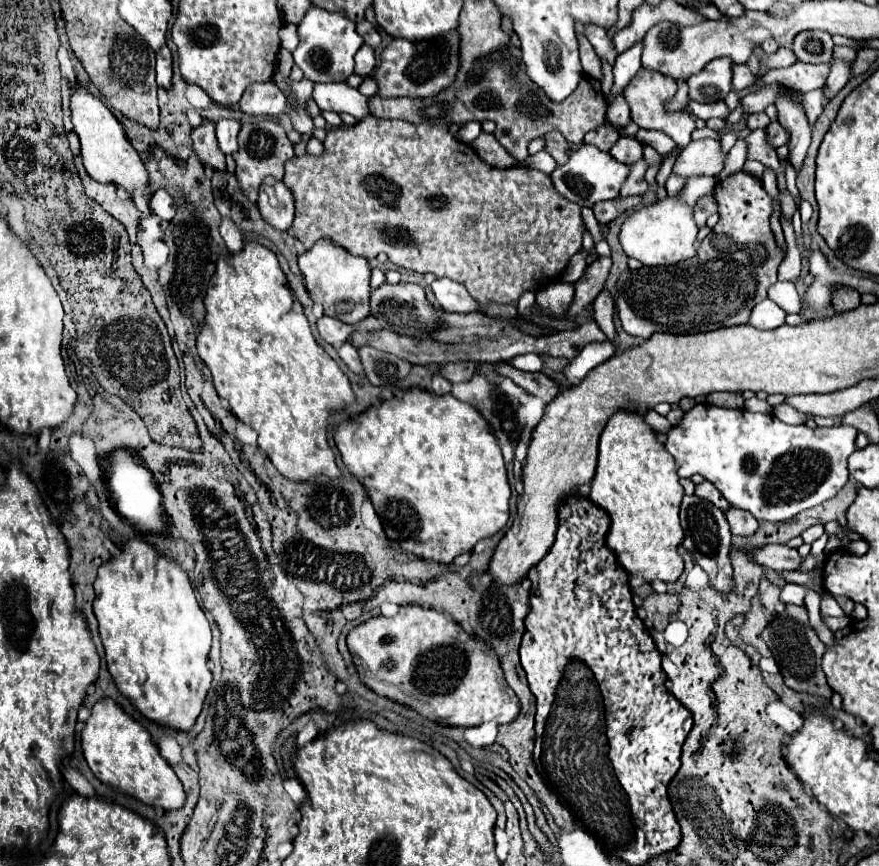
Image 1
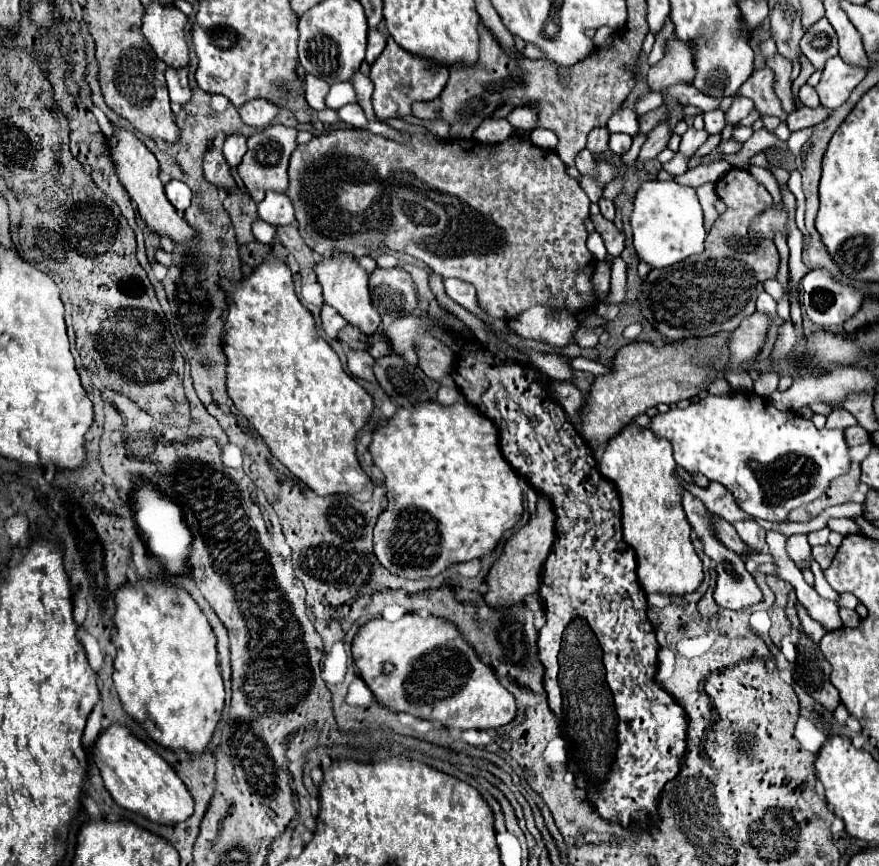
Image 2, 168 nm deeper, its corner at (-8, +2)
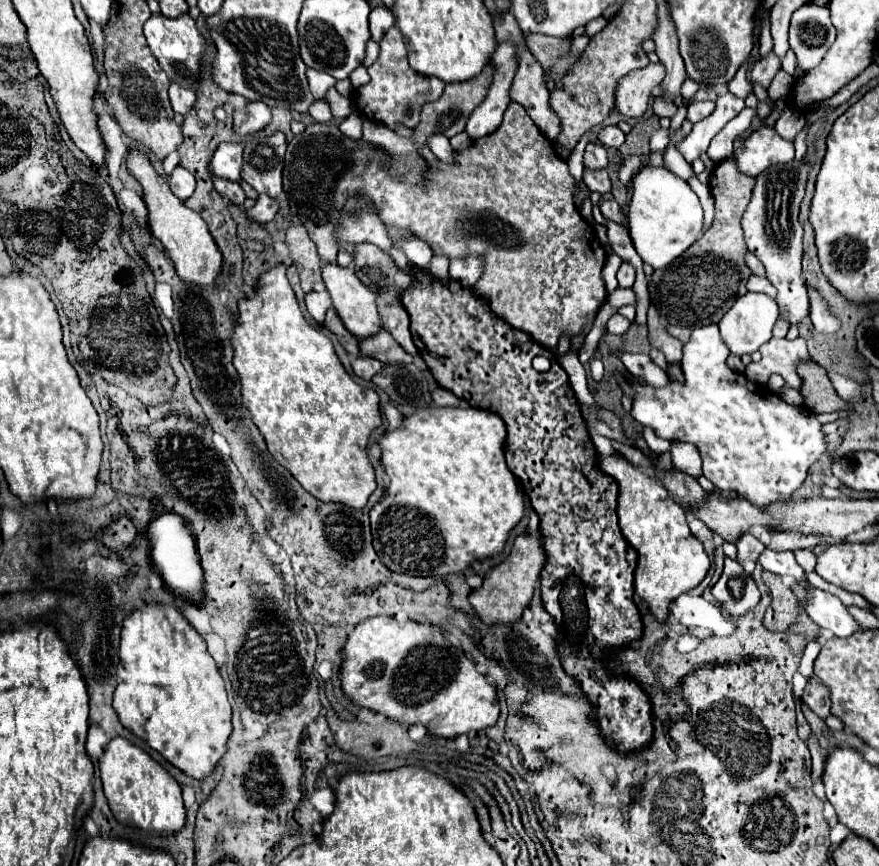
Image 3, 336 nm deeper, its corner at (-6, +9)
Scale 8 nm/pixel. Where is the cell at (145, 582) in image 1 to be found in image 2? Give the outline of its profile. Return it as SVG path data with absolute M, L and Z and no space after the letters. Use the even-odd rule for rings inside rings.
M163 581L127 583L119 587L115 603L117 633L113 635L113 645L117 647L117 657L113 683L123 709L149 733L155 743L165 749L171 749L173 753L183 751L189 757L201 755L207 749L225 707L225 689L217 665L215 635L211 625L185 589L163 585Z

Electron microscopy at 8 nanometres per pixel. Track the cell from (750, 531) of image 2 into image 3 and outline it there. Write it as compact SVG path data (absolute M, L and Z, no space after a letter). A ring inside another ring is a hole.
M743 534L743 536L737 540L735 546L737 546L739 562L743 562L743 560L747 560L747 558L757 560L759 554L761 554L761 550L765 550L765 546L763 546L757 538L753 538L753 534Z

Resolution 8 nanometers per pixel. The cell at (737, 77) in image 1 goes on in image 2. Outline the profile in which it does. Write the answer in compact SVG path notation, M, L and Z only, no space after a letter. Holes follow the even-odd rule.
M769 67L753 71L751 77L741 85L739 91L740 95L755 103L761 115L779 117L783 113L781 101L777 99L773 91L773 71Z

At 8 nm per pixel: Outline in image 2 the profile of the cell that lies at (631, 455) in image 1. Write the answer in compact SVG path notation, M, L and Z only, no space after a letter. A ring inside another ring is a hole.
M627 425L609 439L599 461L603 477L615 483L621 499L623 539L637 553L637 575L645 593L687 595L703 583L703 563L689 539L691 525L681 507L681 483L673 475L675 459L669 441L657 439L651 431Z

